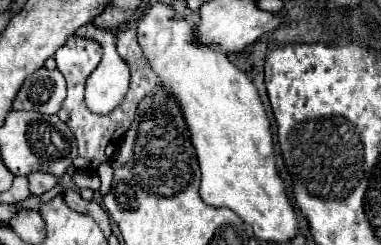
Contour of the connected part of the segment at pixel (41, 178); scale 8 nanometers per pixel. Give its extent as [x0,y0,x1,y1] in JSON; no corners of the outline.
[28,171,56,195]

